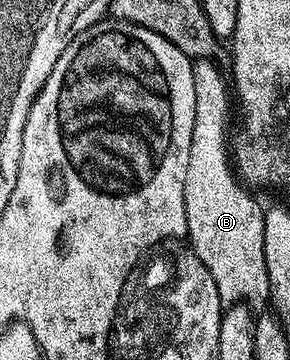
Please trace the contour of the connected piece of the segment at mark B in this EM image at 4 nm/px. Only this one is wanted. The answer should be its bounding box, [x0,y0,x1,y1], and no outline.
[184,59,270,310]

